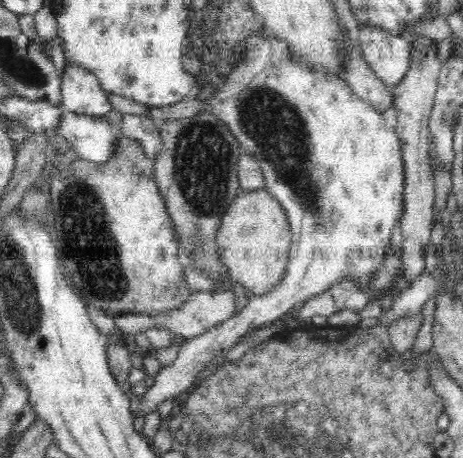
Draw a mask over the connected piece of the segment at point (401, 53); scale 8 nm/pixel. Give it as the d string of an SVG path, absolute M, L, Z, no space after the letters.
M359 25L361 54L385 86L393 88L405 78L411 64L412 45L376 26Z

